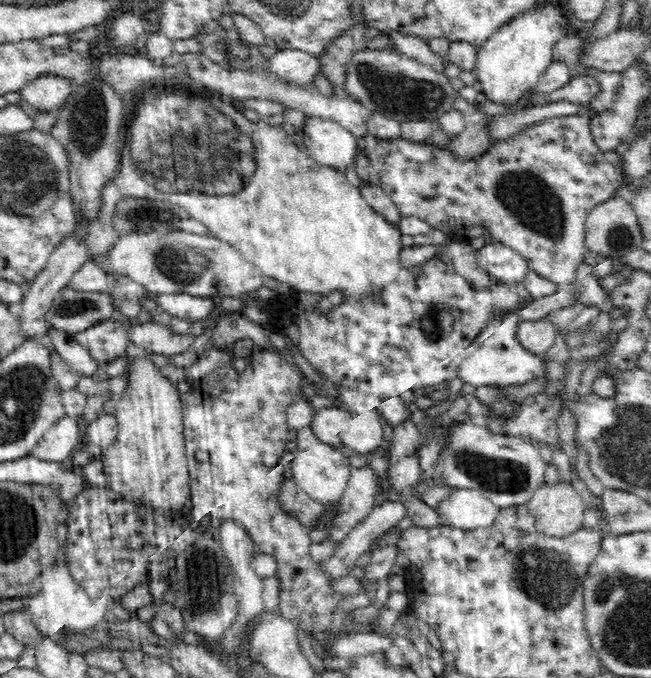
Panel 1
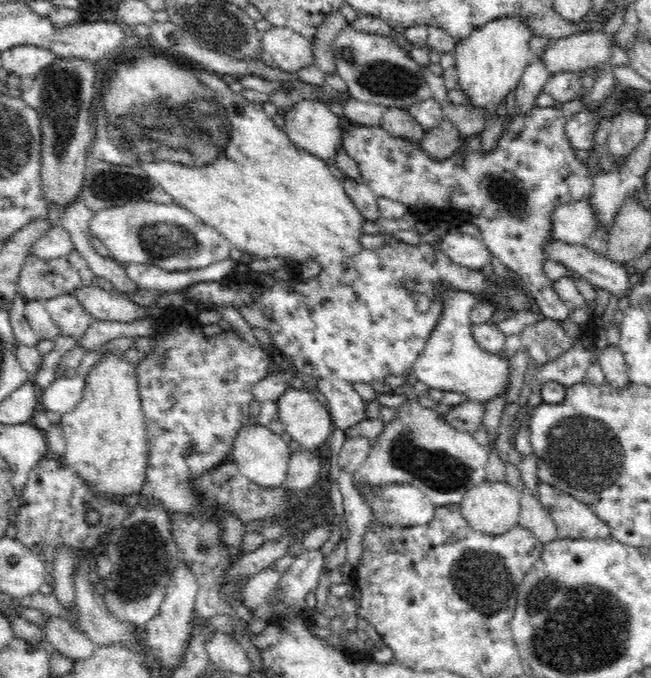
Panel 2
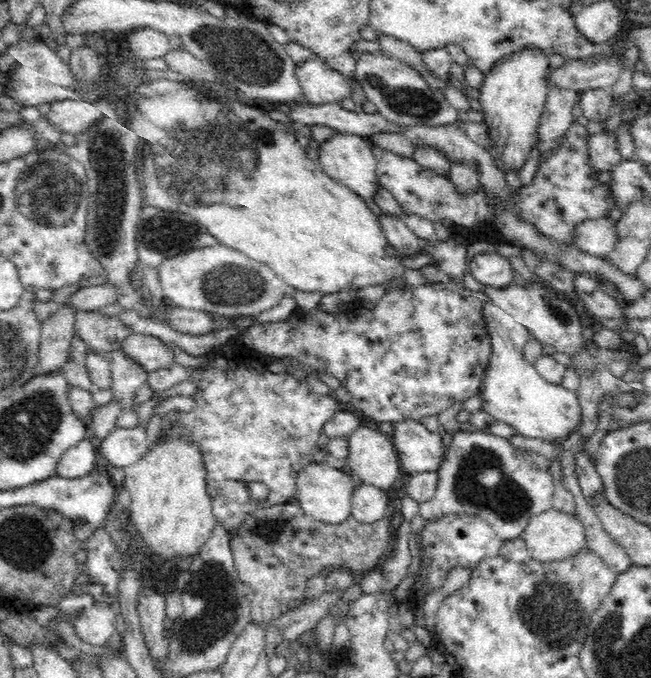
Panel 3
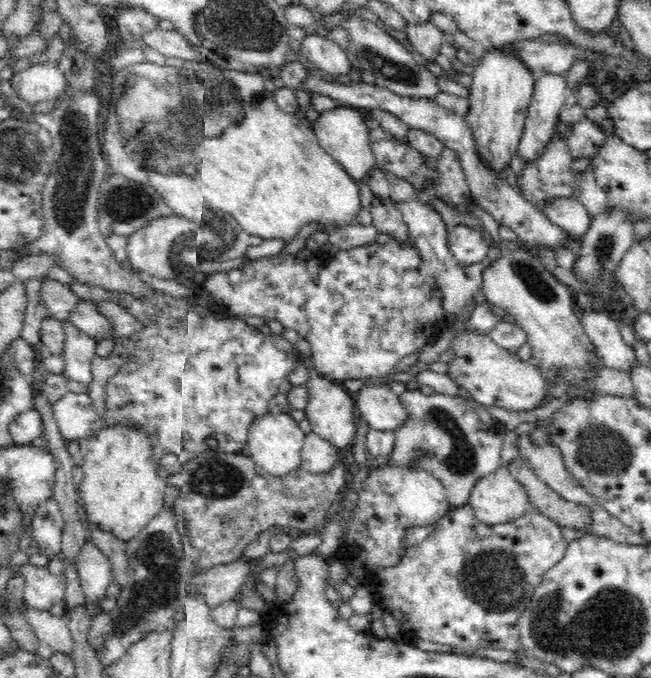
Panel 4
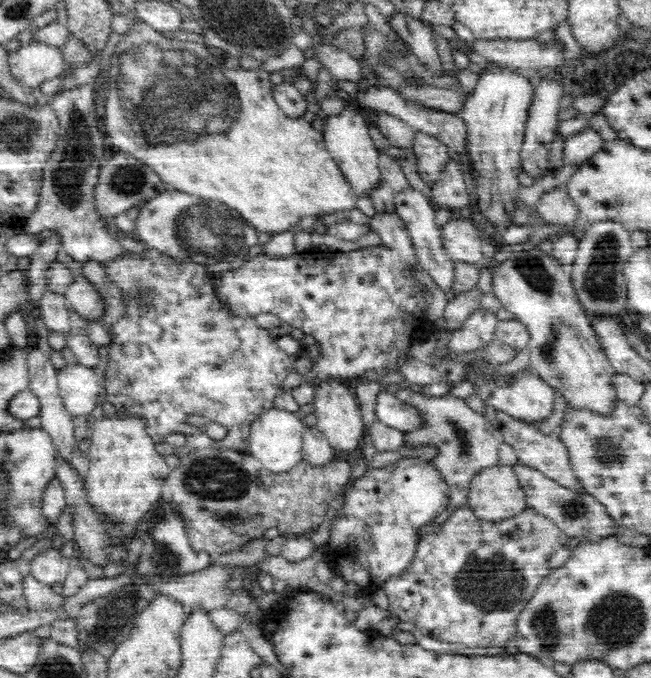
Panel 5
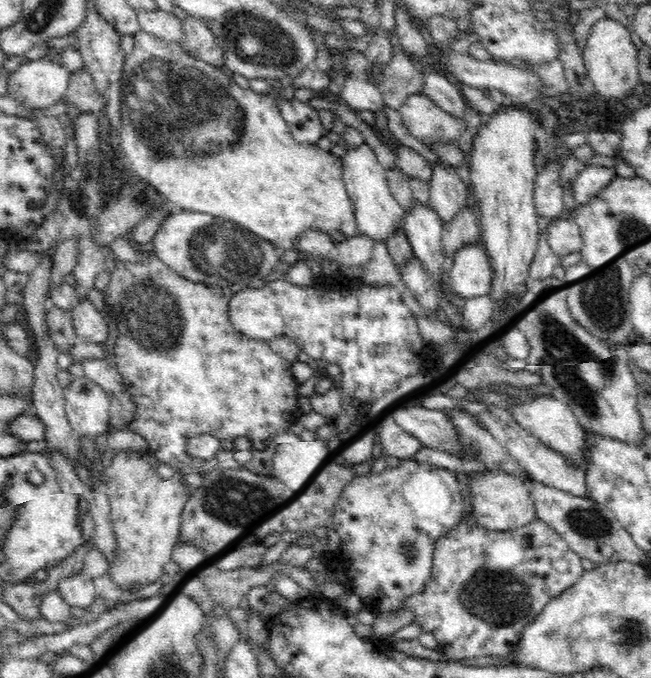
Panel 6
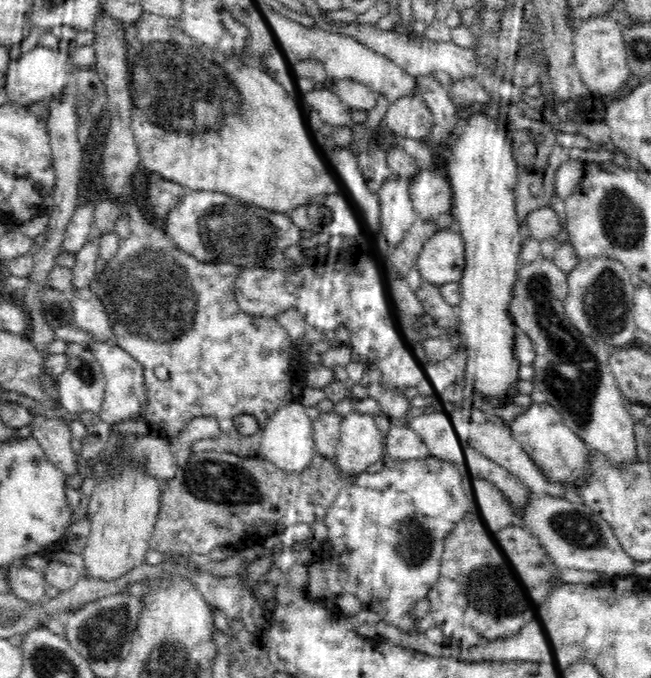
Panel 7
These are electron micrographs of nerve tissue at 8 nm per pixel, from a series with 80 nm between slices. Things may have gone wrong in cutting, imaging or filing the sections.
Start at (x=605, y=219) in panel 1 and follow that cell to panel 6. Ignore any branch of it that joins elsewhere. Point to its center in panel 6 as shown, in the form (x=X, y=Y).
(x=564, y=237)

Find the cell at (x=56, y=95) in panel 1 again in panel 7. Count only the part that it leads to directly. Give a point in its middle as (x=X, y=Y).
(x=43, y=72)

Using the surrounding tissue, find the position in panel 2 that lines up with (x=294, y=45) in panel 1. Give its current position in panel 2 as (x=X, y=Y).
(x=278, y=23)

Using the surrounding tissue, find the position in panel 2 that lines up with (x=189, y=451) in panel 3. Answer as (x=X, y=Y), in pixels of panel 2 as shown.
(x=124, y=403)

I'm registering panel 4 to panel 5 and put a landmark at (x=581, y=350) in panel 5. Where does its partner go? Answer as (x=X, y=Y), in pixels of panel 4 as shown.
(x=578, y=350)

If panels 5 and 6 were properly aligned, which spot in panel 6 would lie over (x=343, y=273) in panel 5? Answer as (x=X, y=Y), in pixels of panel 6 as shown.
(x=359, y=305)

